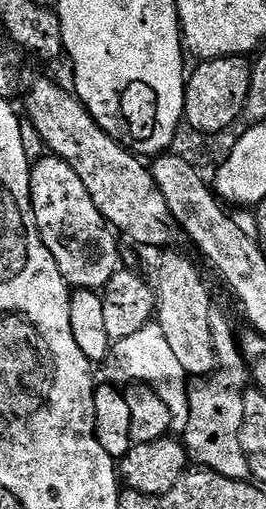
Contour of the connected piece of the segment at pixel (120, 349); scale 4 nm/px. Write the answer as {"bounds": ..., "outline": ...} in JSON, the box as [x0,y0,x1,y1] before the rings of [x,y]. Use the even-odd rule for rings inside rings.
{"bounds":[111,323,190,426],"outline":[[[150,323],[137,331],[131,338],[114,342],[111,352],[112,360],[119,364],[123,373],[131,376],[132,382],[148,385],[168,407],[174,426],[182,426],[188,415],[188,395],[190,393],[189,377],[181,363],[173,355],[169,343],[165,343],[165,331],[161,331],[158,323]]]}

